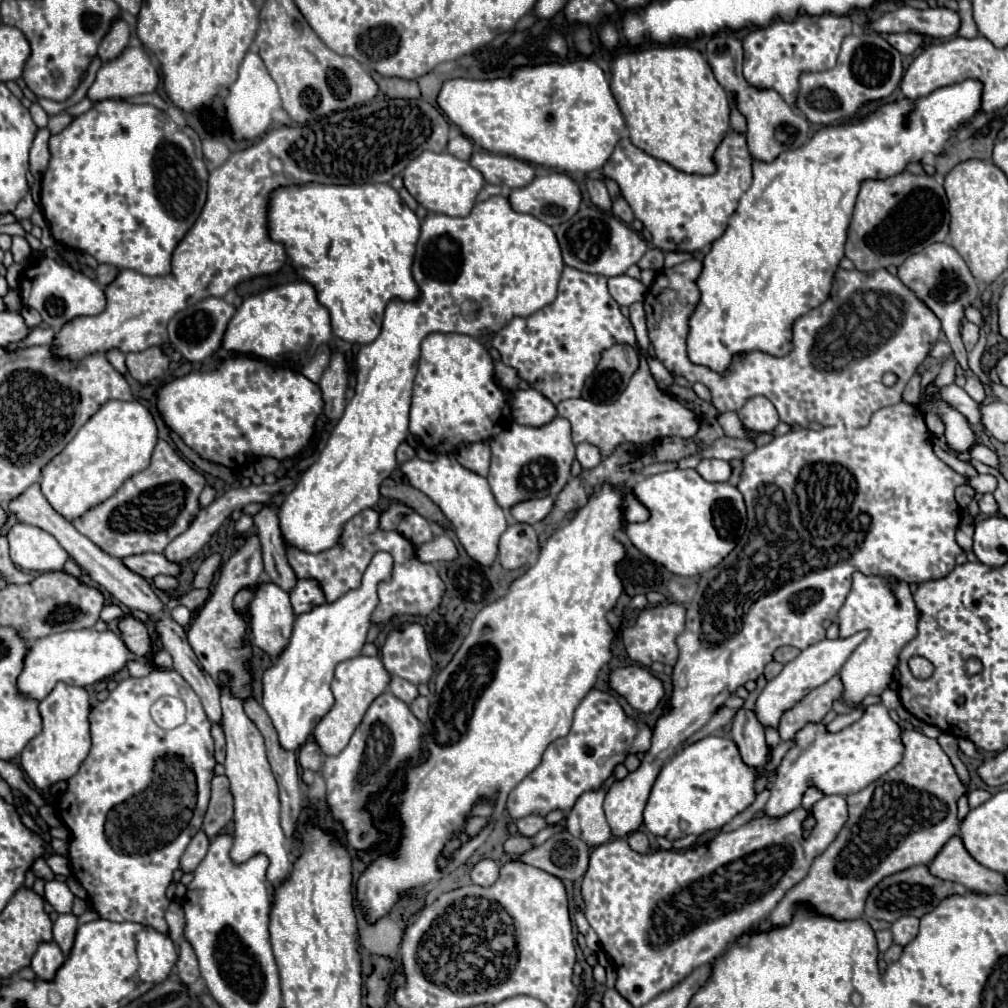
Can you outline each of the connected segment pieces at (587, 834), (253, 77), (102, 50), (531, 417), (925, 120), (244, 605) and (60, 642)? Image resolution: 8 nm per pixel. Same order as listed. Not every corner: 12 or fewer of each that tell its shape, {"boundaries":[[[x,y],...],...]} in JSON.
{"boundaries":[[[602,789],[584,793],[566,815],[568,833],[590,847],[612,839]],[[246,53],[230,85],[234,139],[256,139],[280,107],[258,53]],[[118,19],[98,47],[102,63],[128,47],[128,25]],[[536,389],[512,393],[512,417],[542,427],[556,407]],[[966,79],[822,127],[702,259],[688,359],[790,353],[830,297],[862,181],[944,155]],[[242,589],[234,599],[238,611],[246,611],[254,589]],[[78,629],[38,639],[18,677],[42,701],[136,661],[122,637]]]}

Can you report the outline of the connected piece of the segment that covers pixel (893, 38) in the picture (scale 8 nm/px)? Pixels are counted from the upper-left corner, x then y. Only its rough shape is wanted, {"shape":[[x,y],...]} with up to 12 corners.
{"shape":[[894,33],[886,41],[902,55],[922,43],[922,35]]}

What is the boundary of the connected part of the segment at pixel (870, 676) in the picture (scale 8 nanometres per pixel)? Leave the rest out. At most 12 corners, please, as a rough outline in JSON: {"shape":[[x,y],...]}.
{"shape":[[854,573],[836,623],[868,631],[840,669],[854,709],[890,687],[916,637],[910,587]]}

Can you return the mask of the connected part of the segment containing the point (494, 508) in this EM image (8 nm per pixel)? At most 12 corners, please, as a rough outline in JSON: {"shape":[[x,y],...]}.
{"shape":[[452,453],[400,471],[452,521],[466,553],[494,565],[508,523],[482,475]]}

